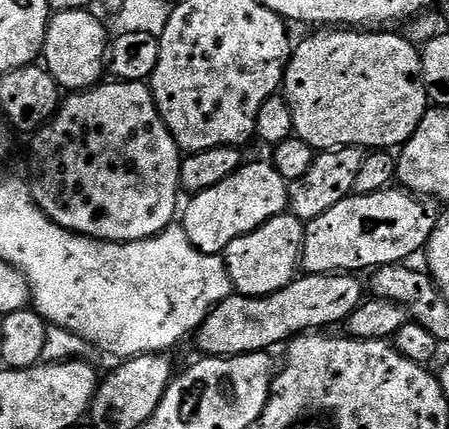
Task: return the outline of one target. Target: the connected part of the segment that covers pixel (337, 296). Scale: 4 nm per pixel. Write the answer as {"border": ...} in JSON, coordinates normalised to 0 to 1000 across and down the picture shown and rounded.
{"border":[[[780,634],[757,639],[686,639],[657,646],[633,671],[592,695],[550,695],[523,683],[488,704],[437,772],[448,823],[481,834],[521,825],[570,825],[599,818],[617,797],[644,800],[668,779],[717,774],[768,753],[771,739],[811,702],[811,667]]]}

